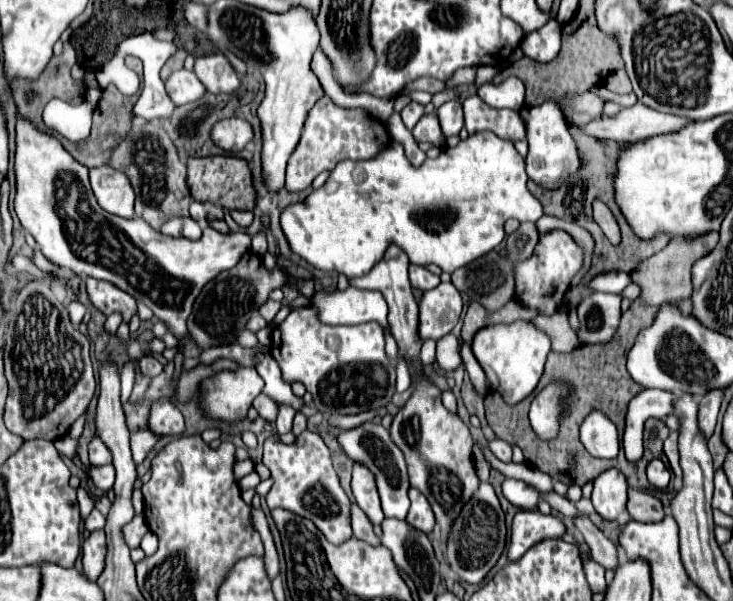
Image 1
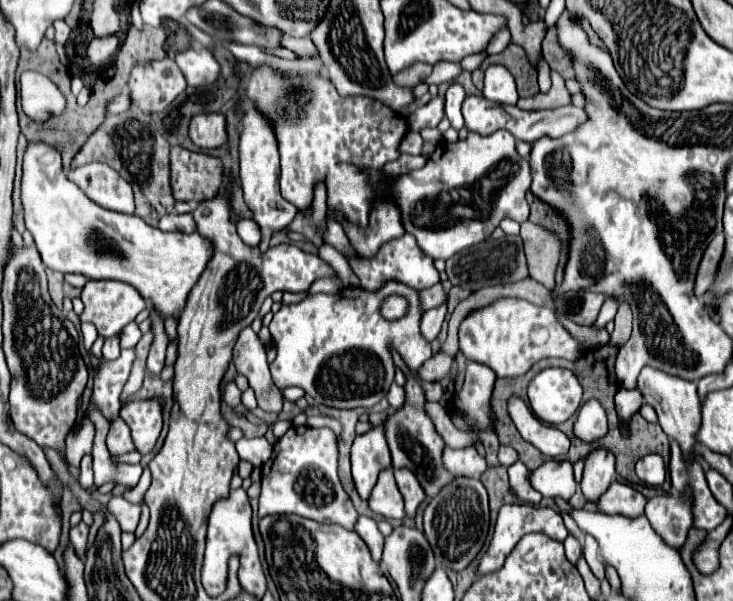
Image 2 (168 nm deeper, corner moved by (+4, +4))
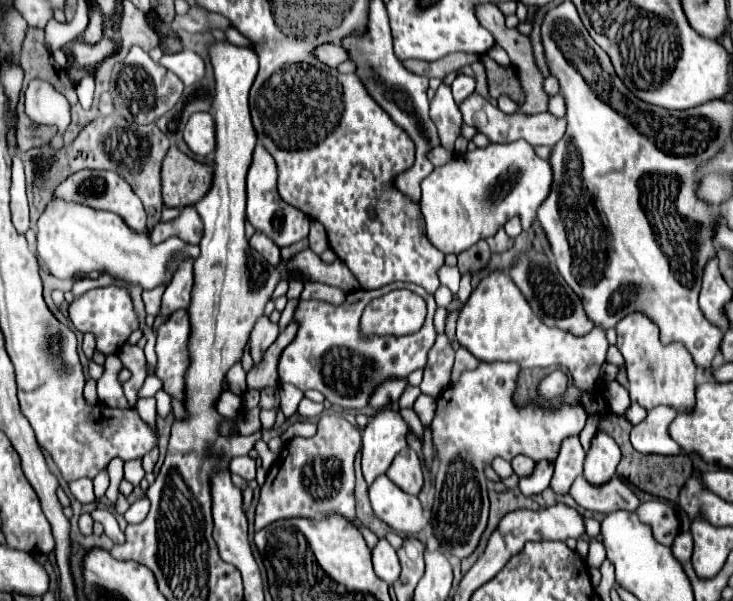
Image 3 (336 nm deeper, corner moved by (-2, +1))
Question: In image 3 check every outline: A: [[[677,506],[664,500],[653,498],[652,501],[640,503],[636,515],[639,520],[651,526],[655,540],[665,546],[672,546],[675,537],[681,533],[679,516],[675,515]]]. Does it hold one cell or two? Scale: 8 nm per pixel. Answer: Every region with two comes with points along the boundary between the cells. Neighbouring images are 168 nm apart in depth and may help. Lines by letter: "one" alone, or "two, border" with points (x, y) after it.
A: one

